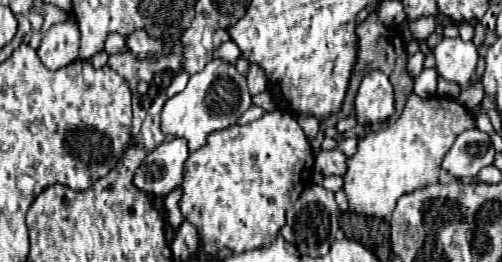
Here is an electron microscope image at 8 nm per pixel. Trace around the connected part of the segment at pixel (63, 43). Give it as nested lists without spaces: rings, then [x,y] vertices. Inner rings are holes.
[[[65,20],[63,24],[55,24],[45,34],[37,54],[41,62],[49,70],[59,70],[73,60],[77,60],[79,52],[79,28],[75,20]]]

